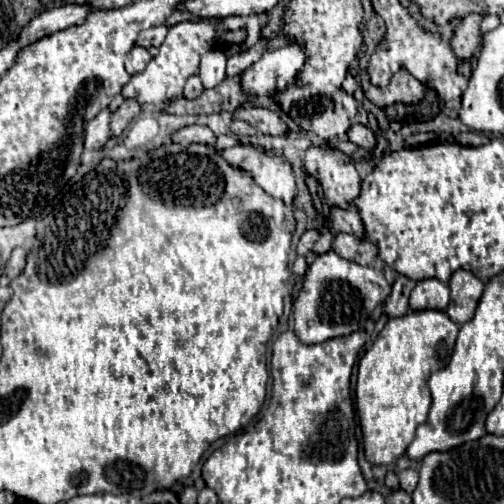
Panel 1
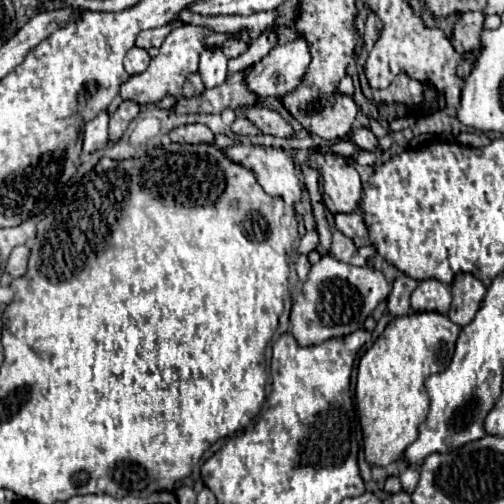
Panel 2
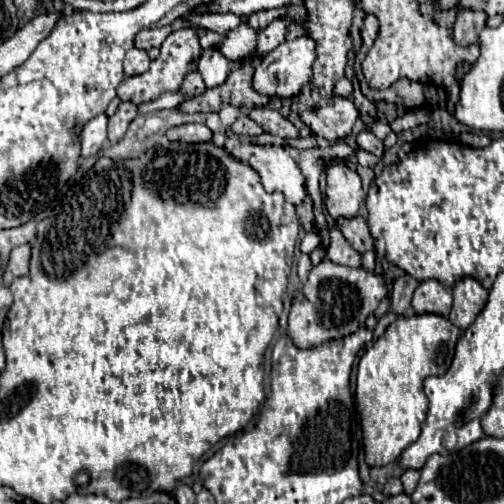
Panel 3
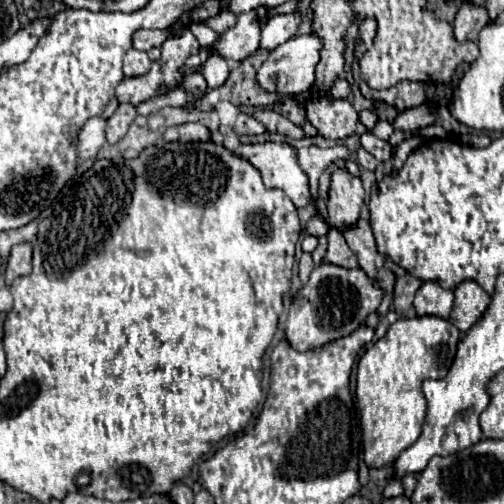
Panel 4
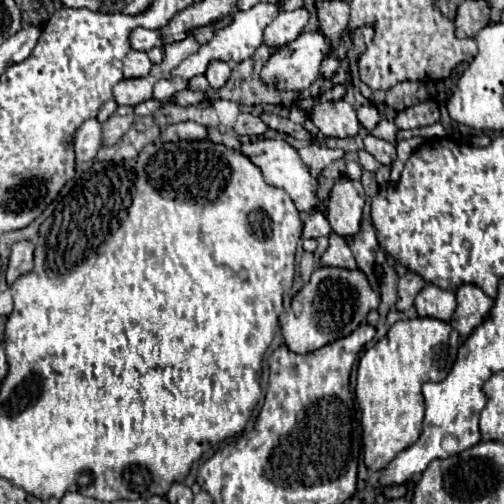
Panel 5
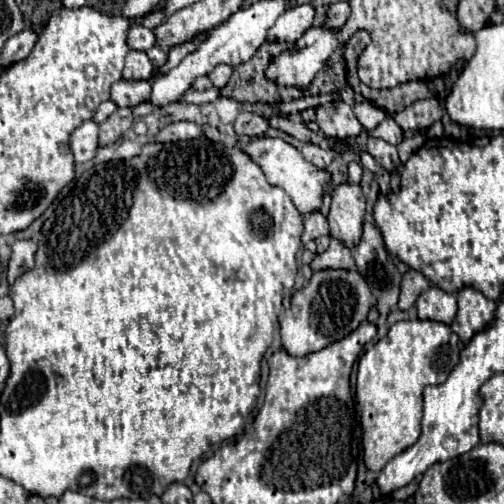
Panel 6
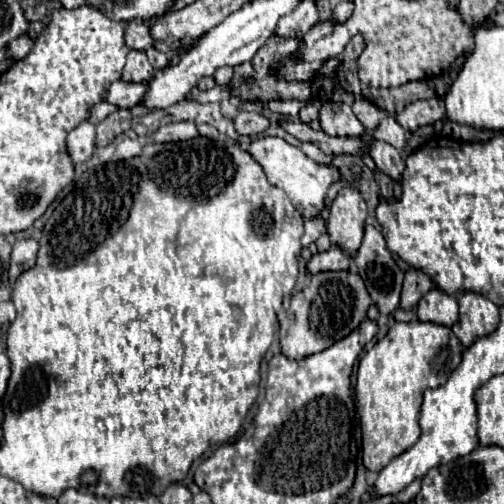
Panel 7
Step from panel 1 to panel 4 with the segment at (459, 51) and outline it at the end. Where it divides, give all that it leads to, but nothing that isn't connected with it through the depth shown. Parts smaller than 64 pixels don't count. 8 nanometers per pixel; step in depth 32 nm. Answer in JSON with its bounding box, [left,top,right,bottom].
[454,4,490,42]

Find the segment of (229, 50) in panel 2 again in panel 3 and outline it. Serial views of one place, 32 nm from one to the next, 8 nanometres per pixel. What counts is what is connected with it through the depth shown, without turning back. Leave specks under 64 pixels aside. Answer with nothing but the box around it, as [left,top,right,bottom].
[220,24,258,60]

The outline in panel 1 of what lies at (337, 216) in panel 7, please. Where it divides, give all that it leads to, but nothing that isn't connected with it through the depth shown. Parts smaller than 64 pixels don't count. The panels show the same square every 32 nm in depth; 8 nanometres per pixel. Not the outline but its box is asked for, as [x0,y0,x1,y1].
[302,144,362,208]

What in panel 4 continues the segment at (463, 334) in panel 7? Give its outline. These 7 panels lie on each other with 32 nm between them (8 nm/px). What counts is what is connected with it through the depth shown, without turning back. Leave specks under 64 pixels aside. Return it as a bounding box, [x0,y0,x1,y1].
[450,280,490,330]

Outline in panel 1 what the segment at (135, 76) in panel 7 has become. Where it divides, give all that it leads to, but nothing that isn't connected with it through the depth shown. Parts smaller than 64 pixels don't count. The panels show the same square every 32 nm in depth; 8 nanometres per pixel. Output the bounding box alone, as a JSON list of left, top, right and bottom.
[126,46,150,74]

